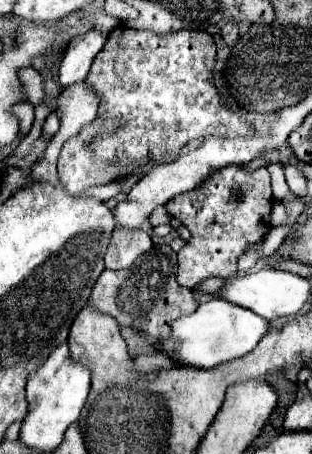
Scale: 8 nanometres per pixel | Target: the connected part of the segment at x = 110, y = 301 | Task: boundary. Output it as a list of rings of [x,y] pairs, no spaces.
[[[159,245],[159,247],[151,247],[145,255],[141,255],[139,259],[135,259],[135,263],[129,267],[129,269],[121,269],[121,271],[109,271],[105,269],[95,287],[93,287],[93,293],[91,293],[91,301],[95,303],[95,307],[101,311],[101,313],[107,313],[107,315],[113,315],[117,319],[119,325],[127,325],[127,327],[133,327],[149,337],[155,337],[157,341],[169,337],[169,325],[181,317],[181,315],[189,315],[197,309],[197,293],[191,291],[191,289],[185,289],[181,285],[177,285],[175,281],[175,275],[177,275],[177,253],[169,247],[169,245]]]

